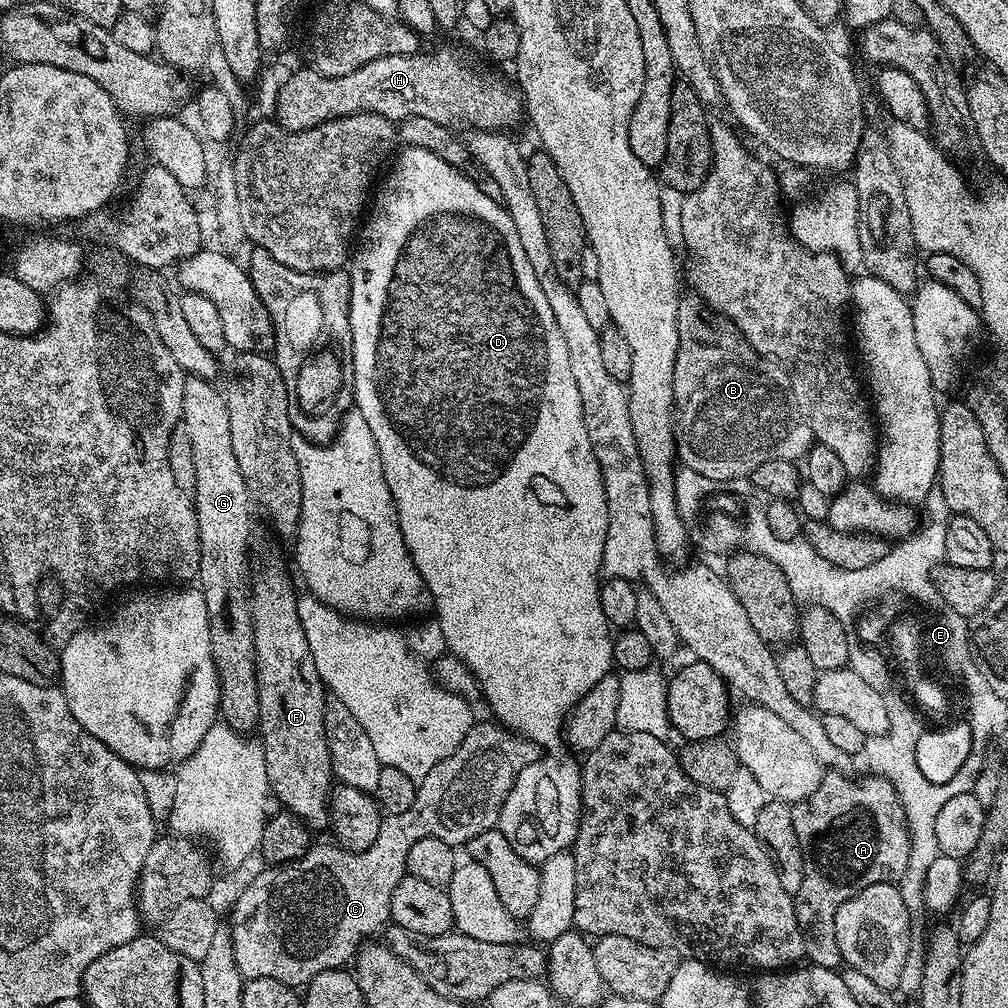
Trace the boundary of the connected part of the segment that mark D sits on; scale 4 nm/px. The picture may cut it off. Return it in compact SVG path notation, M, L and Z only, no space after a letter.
M405 147L403 151L399 153L400 161L385 178L380 193L379 188L375 193L374 203L363 221L350 260L352 277L348 280L348 324L352 327L350 384L352 380L352 388L356 391L354 408L362 414L362 418L366 418L366 426L370 426L374 442L378 442L386 486L390 486L390 494L398 510L402 538L410 550L418 574L422 574L422 582L426 582L431 607L436 607L434 620L442 630L445 649L473 672L483 692L483 703L492 707L496 715L493 717L499 723L541 749L549 748L552 751L545 760L544 757L537 758L533 764L526 766L526 770L522 770L522 774L518 774L502 806L498 825L500 832L506 834L506 842L510 842L510 846L514 846L522 858L539 866L546 858L550 858L550 854L569 851L575 845L580 825L581 765L577 761L575 764L566 753L556 752L560 748L560 740L562 744L566 717L596 685L598 678L609 675L614 668L614 636L606 614L602 614L600 601L608 499L598 458L594 458L594 450L590 446L590 434L586 434L586 422L582 418L582 394L578 394L574 370L570 370L566 338L562 338L562 330L558 330L558 322L554 322L554 310L550 310L550 302L542 286L538 286L534 266L530 266L530 258L526 258L522 250L522 242L514 231L514 222L510 222L510 214L501 201L482 194L471 175L438 158L438 154L410 147Z

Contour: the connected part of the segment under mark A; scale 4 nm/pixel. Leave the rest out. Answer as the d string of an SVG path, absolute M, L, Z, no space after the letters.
M825 771L818 790L792 805L794 830L798 830L804 859L802 886L794 893L798 930L802 930L807 963L823 968L839 969L842 964L834 934L834 914L838 914L838 906L842 906L846 898L854 898L858 890L866 890L866 886L896 884L906 873L910 859L911 836L894 786L884 777L871 774L865 777L865 780L852 780L856 778L842 772Z

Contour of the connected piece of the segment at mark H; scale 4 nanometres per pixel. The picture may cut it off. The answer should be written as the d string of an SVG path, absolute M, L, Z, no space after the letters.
M440 48L437 52L417 51L407 56L387 56L374 62L366 62L366 66L358 66L358 70L350 70L345 76L324 76L314 67L301 67L301 72L292 72L288 81L282 86L276 103L275 123L280 124L288 132L310 130L327 120L337 120L339 116L349 116L359 112L376 112L387 120L399 122L417 116L418 118L434 118L434 122L457 126L469 124L469 129L485 132L504 132L512 130L525 115L526 109L521 93L511 83L504 80L491 80L483 76L476 68L468 65L468 60L460 52L452 48Z

